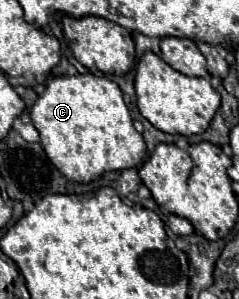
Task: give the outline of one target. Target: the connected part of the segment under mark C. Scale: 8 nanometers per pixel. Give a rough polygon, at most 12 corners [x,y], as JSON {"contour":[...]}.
{"contour":[[56,76],[30,110],[72,182],[140,166],[116,82]]}

